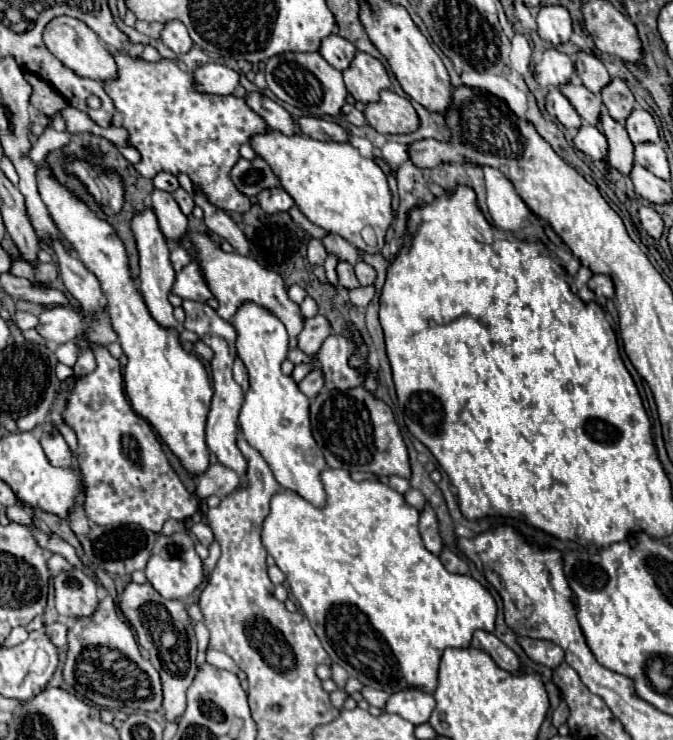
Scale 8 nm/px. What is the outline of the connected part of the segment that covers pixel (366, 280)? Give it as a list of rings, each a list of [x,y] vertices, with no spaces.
[[[359,260],[355,264],[355,276],[357,276],[357,280],[359,280],[361,286],[369,286],[369,284],[375,282],[375,270],[369,264],[365,264],[363,260]]]

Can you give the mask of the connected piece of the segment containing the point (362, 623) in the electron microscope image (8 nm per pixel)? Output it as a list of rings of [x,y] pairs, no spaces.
[[[327,468],[321,472],[321,484],[323,484],[325,494],[327,494],[327,502],[323,508],[315,508],[311,502],[307,502],[305,498],[301,498],[297,492],[291,492],[291,490],[279,490],[271,498],[271,512],[263,520],[263,526],[261,526],[261,542],[263,542],[265,550],[273,556],[279,570],[287,576],[289,588],[293,592],[297,604],[301,606],[303,614],[311,622],[311,626],[313,626],[317,638],[321,640],[323,648],[329,652],[329,656],[333,658],[335,664],[339,664],[341,668],[347,670],[349,676],[361,680],[365,686],[371,686],[375,690],[383,690],[387,694],[395,694],[407,686],[419,686],[425,692],[433,692],[437,686],[437,672],[439,672],[439,662],[441,662],[443,652],[447,648],[467,648],[475,630],[493,632],[495,614],[497,614],[497,606],[495,606],[493,596],[489,594],[487,588],[483,588],[471,576],[447,572],[445,566],[441,564],[441,560],[423,546],[419,530],[417,530],[419,512],[405,502],[403,494],[395,492],[393,488],[389,488],[383,482],[375,482],[375,480],[355,482],[347,474],[347,470],[333,470],[333,468]]]

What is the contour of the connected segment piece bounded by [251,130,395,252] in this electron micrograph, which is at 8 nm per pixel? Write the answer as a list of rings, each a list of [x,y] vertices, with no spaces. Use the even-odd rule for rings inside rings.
[[[267,130],[265,134],[251,136],[251,146],[259,158],[271,164],[271,170],[275,176],[279,176],[281,188],[295,200],[297,208],[313,224],[331,234],[343,236],[355,248],[365,252],[379,252],[383,248],[383,236],[395,218],[391,210],[387,176],[373,160],[363,158],[349,142],[321,142],[299,132],[285,136],[279,130]],[[365,224],[373,226],[375,230],[375,248],[369,248],[361,238]]]

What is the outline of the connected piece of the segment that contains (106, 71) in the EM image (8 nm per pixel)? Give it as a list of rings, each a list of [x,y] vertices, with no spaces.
[[[59,16],[51,20],[45,28],[43,40],[45,40],[45,46],[51,50],[51,54],[57,56],[61,64],[73,70],[77,76],[99,80],[99,82],[117,80],[117,64],[113,54],[105,44],[101,44],[99,36],[91,28],[87,28],[87,24],[83,24],[81,20],[75,20],[69,16]]]

